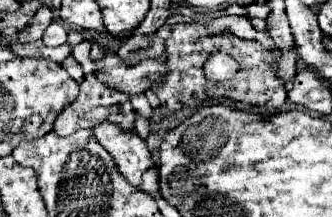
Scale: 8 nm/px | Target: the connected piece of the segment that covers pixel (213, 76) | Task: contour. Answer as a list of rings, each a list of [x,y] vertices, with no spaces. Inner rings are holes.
[[[211,53],[211,57],[207,57],[207,65],[203,65],[205,69],[205,77],[209,81],[227,81],[231,77],[235,77],[235,73],[239,71],[239,63],[235,59],[231,59],[227,53]]]

